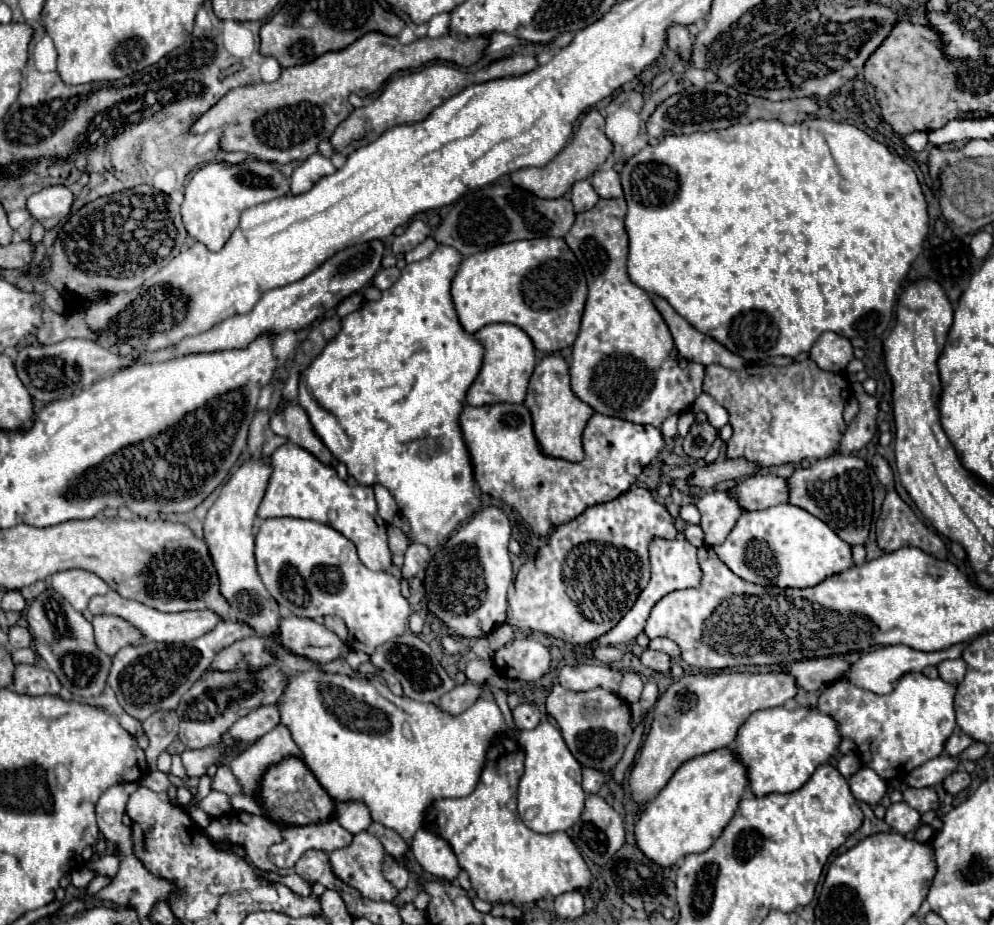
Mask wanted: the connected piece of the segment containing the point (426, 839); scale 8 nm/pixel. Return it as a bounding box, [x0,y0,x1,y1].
[412,830,460,880]

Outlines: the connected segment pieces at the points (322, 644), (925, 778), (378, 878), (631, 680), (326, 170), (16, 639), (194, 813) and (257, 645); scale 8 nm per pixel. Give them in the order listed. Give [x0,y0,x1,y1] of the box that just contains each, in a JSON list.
[[278,616,350,664],[904,754,956,788],[330,832,398,902],[618,672,644,702],[290,154,336,194],[8,626,32,648],[190,802,210,828],[210,636,274,670]]

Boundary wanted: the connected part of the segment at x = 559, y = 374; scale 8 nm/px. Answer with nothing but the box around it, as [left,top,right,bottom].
[524,356,594,462]

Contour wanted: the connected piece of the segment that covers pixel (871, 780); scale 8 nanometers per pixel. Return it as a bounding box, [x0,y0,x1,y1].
[850,768,886,806]

